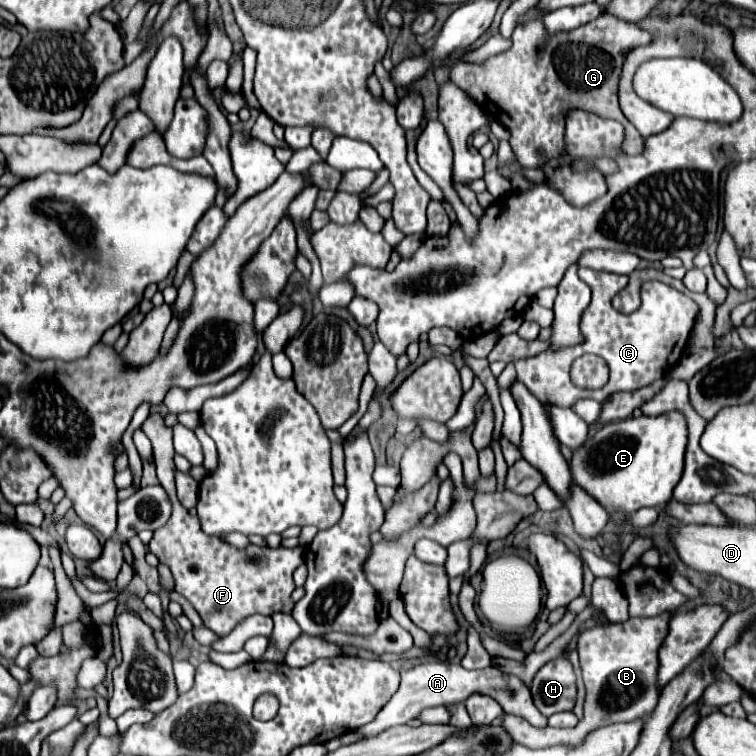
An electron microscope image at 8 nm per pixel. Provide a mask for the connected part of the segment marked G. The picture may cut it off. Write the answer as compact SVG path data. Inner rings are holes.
M603 12L597 20L585 24L585 26L579 26L575 30L569 30L569 32L549 34L547 28L543 26L543 22L531 22L531 26L517 26L511 40L513 40L513 46L509 50L505 50L497 56L491 56L481 64L465 64L463 62L463 66L455 66L455 82L453 84L463 86L463 90L467 90L467 94L475 102L483 100L487 104L487 106L483 106L483 110L489 112L495 120L501 122L501 126L505 126L509 130L509 134L511 134L509 144L511 144L517 160L525 168L539 168L547 160L565 156L565 152L567 152L565 118L567 118L567 112L571 112L571 110L585 110L585 112L593 112L601 118L613 118L613 120L621 122L625 128L625 138L623 138L621 150L627 154L643 152L643 136L631 126L631 122L627 122L627 118L619 110L617 92L619 92L621 70L623 70L625 58L631 52L631 48L651 42L647 30L639 28L637 24L621 22Z

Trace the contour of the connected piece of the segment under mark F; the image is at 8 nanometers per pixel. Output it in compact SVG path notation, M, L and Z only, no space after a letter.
M159 414L149 416L141 428L153 444L157 478L173 504L167 524L153 532L149 548L171 568L175 592L185 596L203 618L205 626L219 636L227 636L243 618L251 614L291 612L291 592L295 590L293 572L299 564L303 564L303 548L259 548L251 544L245 552L241 552L227 542L215 542L215 538L207 538L201 532L199 520L191 516L175 496L177 468L173 462L175 450L171 442L171 428L163 426Z

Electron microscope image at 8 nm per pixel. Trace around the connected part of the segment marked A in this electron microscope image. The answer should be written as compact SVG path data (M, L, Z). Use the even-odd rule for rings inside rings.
M427 662L427 664L419 664L417 668L403 672L401 674L401 686L399 690L393 694L393 698L379 710L377 718L371 724L365 724L361 728L357 728L355 732L361 734L363 738L373 738L379 736L381 732L385 732L387 728L393 726L401 726L407 724L411 720L417 720L419 714L425 708L433 708L433 706L449 706L449 704L459 704L465 702L469 696L473 694L487 694L493 700L499 702L499 706L513 716L521 716L525 718L529 724L533 726L547 726L547 718L543 714L539 714L539 710L535 708L533 700L531 700L531 692L529 688L521 682L521 678L513 676L513 674L505 674L495 666L483 668L483 670L465 670L461 664L449 664L449 662Z

